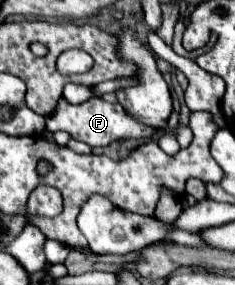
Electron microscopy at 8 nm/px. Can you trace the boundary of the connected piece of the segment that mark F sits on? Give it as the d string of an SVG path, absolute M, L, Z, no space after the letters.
M59 99L59 103L55 105L55 109L45 115L47 121L47 129L51 133L55 131L65 131L69 133L73 139L83 141L91 147L105 147L117 139L149 139L155 135L153 129L141 125L139 121L133 121L125 109L119 103L105 103L101 99L93 99L93 101L85 101L81 105L71 105L65 99Z

